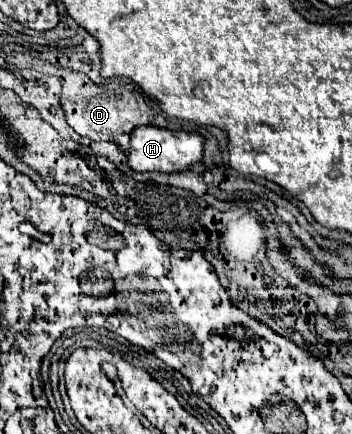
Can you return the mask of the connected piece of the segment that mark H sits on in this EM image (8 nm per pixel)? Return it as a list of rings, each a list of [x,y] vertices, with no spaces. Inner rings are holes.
[[[140,126],[130,134],[130,146],[126,150],[128,166],[136,172],[184,172],[190,164],[202,160],[204,138],[196,132],[172,132],[156,126]]]

